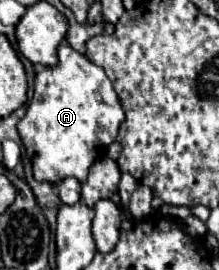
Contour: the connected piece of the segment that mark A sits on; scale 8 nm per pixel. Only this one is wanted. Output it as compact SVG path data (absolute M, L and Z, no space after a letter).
M68 41L58 47L58 65L44 67L34 81L34 97L18 123L18 133L38 181L58 183L64 177L86 181L88 169L116 139L124 111L104 69L74 51Z

